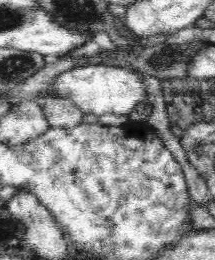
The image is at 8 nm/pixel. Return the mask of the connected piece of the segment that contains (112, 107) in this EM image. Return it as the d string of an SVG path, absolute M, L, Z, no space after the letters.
M101 63L78 66L64 72L52 84L51 89L74 100L74 103L85 113L91 112L98 116L104 113L115 113L133 117L135 108L141 102L147 104L148 100L145 76L125 66L111 66Z

